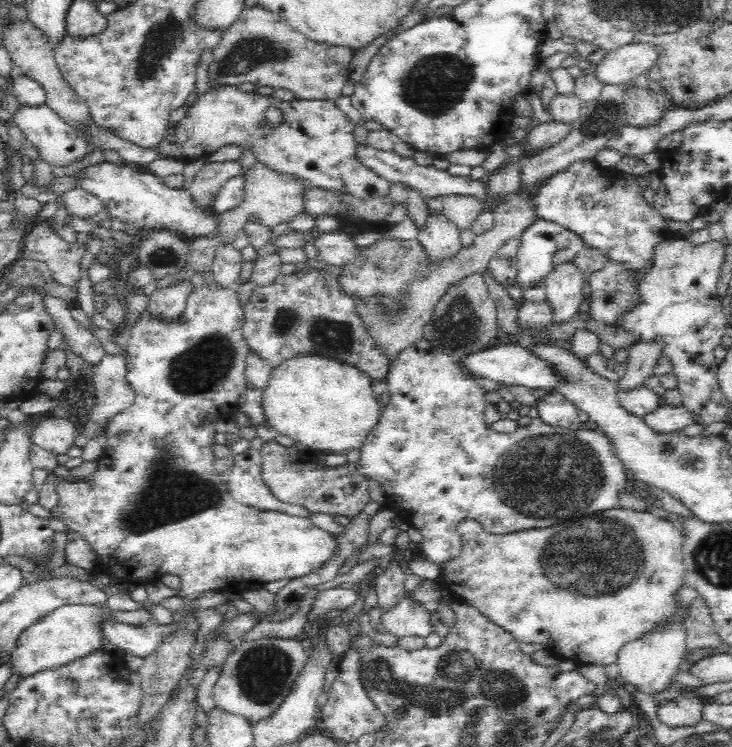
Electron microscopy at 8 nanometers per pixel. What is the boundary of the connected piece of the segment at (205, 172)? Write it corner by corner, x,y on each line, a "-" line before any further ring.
238,159
226,160
226,162
206,162
196,173
190,188
187,190
198,207
210,209
216,193
222,188
222,185
228,179
242,174
242,166
240,166

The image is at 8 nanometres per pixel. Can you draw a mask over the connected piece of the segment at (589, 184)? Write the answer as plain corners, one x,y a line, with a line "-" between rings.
592,159
590,161
574,161
566,170
548,177
535,192
534,207
536,215
548,222
556,222
560,226
575,232
586,247
597,248
612,262
619,262
634,271
647,271
655,263
656,247
666,239
680,239
666,225
666,220
653,208
648,206
641,188
632,174
622,174
618,177
616,168
601,168

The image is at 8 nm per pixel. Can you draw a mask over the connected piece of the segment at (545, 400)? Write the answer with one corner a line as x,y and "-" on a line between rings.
557,390
538,399
537,405
540,419
550,426
561,426
570,431
584,428
576,413
577,406

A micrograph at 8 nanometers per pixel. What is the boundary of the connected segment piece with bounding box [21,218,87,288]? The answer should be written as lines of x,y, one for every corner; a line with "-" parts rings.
54,218
34,222
24,237
21,258
44,261
58,284
77,288
82,276
81,259
87,252
87,243
76,241
68,244
54,232
52,220

